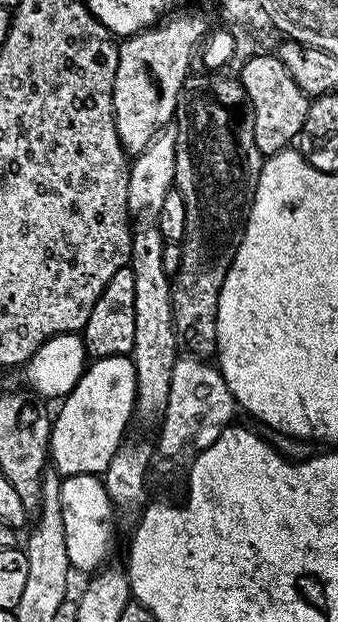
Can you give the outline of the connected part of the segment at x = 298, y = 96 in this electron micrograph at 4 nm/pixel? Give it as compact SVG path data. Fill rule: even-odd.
M255 52L244 64L240 72L240 81L246 99L250 101L250 108L254 115L254 135L256 136L256 148L260 148L263 156L279 154L287 149L294 137L302 134L302 125L306 119L306 113L310 107L311 99L288 76L288 68L278 59L277 53L262 54Z

